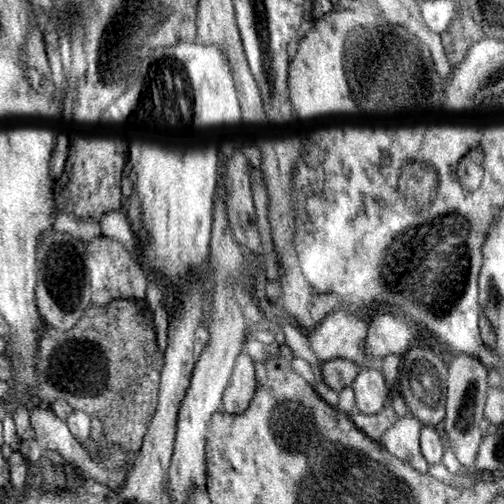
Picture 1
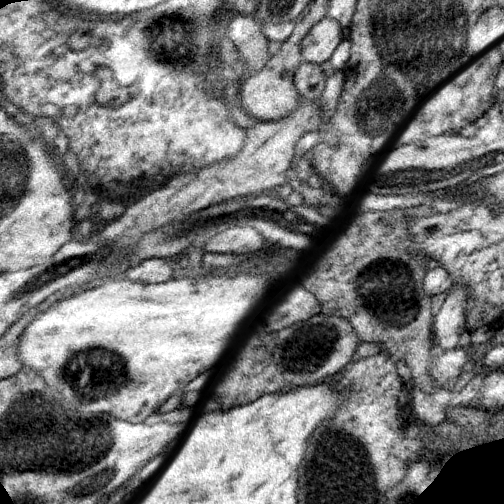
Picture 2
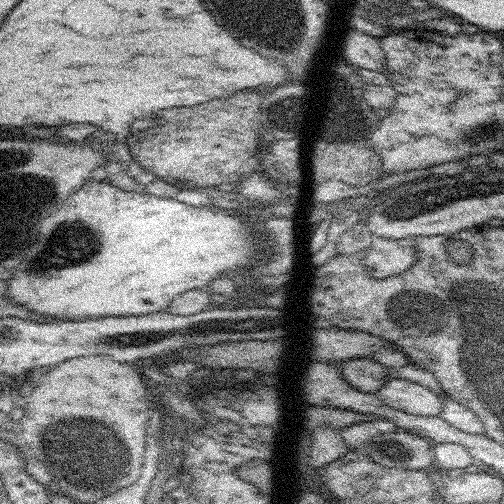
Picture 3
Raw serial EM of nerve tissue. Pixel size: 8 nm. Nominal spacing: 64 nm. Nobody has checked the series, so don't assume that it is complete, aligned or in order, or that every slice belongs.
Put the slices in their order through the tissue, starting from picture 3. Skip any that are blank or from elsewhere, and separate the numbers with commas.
3, 2, 1

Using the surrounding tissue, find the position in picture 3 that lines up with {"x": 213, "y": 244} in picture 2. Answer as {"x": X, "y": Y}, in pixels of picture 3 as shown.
{"x": 262, "y": 303}

